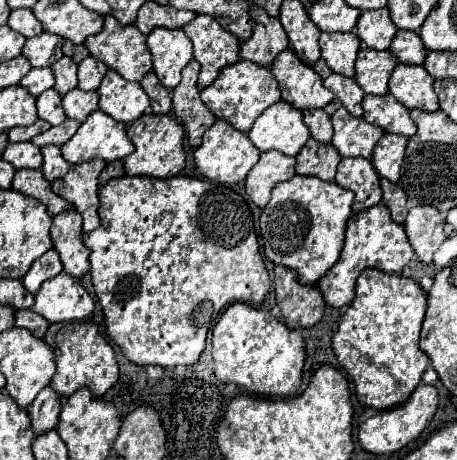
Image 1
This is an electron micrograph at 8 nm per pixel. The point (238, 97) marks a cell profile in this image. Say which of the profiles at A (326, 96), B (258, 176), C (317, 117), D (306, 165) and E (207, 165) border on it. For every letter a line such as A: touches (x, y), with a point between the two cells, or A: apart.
A: touches (276, 82)
B: apart
C: apart
D: apart
E: touches (232, 126)

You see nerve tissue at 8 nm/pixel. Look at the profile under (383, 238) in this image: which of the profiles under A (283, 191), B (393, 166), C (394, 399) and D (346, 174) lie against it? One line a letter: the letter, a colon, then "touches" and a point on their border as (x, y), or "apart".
A: touches (339, 252)
B: apart
C: touches (366, 269)
D: touches (367, 208)

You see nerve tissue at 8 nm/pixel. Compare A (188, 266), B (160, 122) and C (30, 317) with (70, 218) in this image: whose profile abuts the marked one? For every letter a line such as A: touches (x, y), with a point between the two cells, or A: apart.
A: touches (89, 254)
B: apart
C: apart

